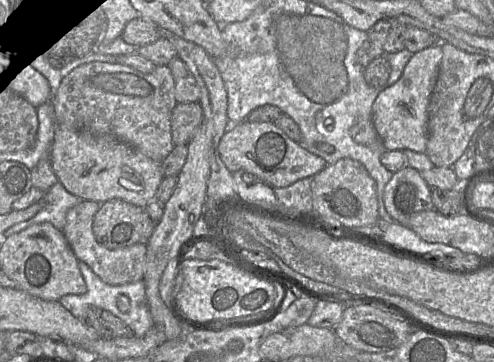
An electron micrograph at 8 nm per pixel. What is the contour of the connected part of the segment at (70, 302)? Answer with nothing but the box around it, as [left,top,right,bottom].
[59,261,154,337]

